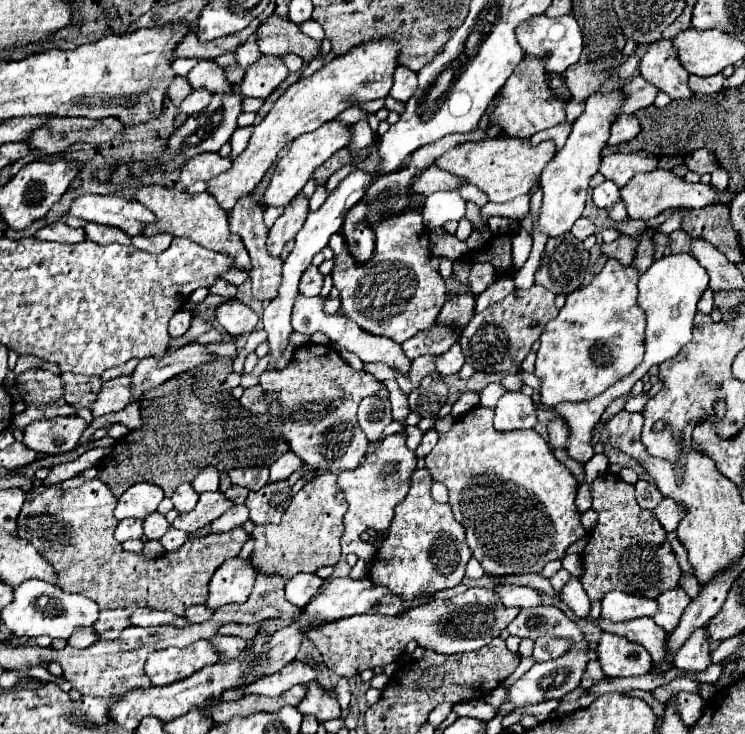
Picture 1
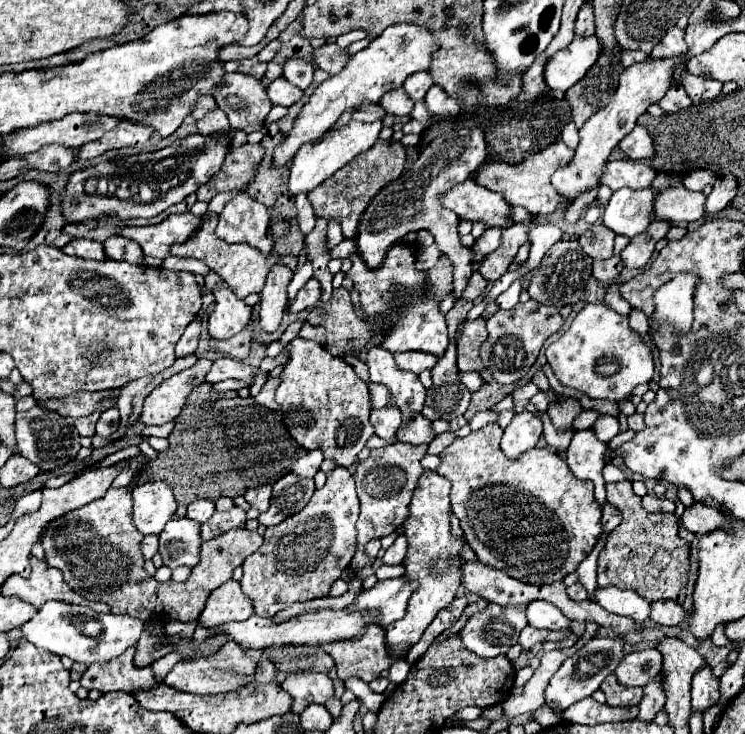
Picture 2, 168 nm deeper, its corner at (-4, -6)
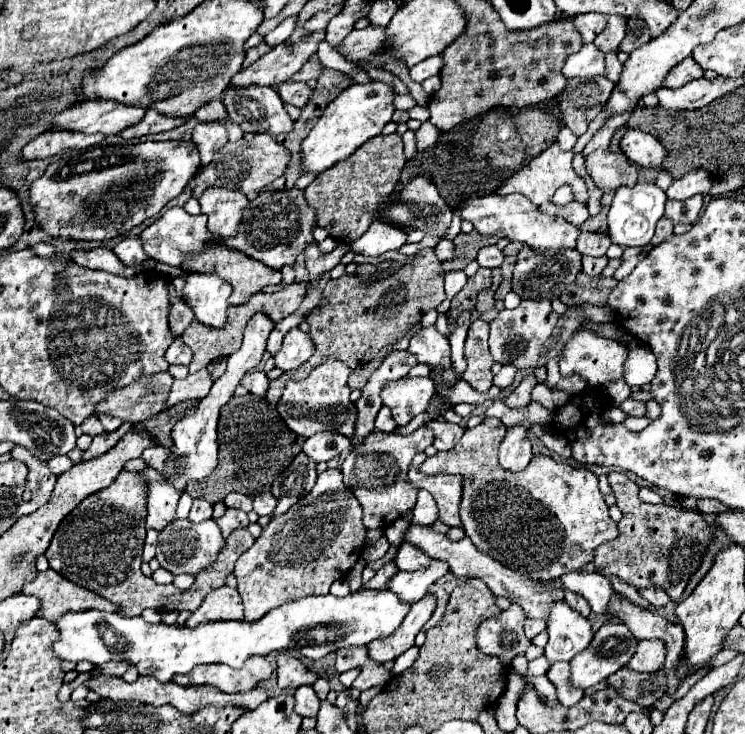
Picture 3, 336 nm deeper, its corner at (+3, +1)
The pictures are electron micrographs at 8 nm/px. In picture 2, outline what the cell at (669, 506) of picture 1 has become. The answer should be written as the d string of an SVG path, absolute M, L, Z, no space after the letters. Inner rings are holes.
M695 501L691 507L685 507L685 513L681 515L681 525L695 535L705 535L715 529L727 529L729 521L715 507L705 507L705 503Z

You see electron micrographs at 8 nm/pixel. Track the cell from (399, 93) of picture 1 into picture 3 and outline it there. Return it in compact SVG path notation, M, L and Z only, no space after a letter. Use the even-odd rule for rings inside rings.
M430 56L430 58L422 60L422 62L418 62L414 68L410 68L410 78L414 82L424 82L426 78L438 74L442 66L444 66L442 56Z

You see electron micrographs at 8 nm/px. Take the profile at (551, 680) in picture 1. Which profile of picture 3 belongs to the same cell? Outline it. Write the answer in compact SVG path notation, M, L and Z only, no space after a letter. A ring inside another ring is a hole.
M604 624L596 634L594 640L590 642L590 646L580 652L572 662L572 686L576 688L588 688L598 684L600 680L606 680L610 674L618 672L620 668L624 668L630 660L630 656L634 656L638 648L638 638L632 636L632 632L624 626L624 624Z

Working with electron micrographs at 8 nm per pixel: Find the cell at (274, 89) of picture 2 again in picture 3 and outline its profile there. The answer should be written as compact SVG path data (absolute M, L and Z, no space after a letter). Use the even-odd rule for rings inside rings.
M288 80L284 84L278 84L276 90L278 90L278 94L282 96L282 100L286 104L292 104L296 108L304 108L308 104L308 100L312 98L312 88L308 84L304 84L304 82Z

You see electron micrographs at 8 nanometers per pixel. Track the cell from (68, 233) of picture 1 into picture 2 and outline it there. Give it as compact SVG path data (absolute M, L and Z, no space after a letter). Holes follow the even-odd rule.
M73 239L61 251L65 251L67 255L83 257L83 259L101 259L101 261L107 259L103 253L103 245L99 241L91 241L91 239Z

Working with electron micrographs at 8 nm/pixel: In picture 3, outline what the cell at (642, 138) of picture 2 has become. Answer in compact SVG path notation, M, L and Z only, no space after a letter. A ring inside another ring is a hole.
M628 130L620 142L622 152L642 168L658 168L666 158L664 146L642 130Z

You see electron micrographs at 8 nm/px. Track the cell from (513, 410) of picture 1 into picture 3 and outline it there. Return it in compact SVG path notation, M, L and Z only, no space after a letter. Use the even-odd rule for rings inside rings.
M522 426L508 428L502 444L500 444L500 466L508 472L520 472L524 470L532 460L532 442L526 436L526 430Z

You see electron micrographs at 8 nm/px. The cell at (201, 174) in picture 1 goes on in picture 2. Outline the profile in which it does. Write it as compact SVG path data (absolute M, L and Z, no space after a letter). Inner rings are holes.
M243 145L239 149L231 149L227 153L227 159L221 167L221 173L209 179L209 183L201 185L197 189L197 199L199 201L211 201L215 193L221 191L231 191L235 187L247 187L247 183L255 175L255 167L263 157L263 147L261 145Z

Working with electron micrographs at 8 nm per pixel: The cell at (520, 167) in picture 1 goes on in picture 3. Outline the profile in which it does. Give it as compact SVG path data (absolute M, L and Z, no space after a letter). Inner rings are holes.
M556 142L546 148L540 156L536 156L534 160L530 160L528 166L524 166L520 172L516 172L514 176L510 176L508 180L502 182L498 194L500 196L508 196L508 194L522 194L526 196L528 200L532 200L536 206L544 204L544 202L550 202L552 200L552 194L560 188L560 186L572 186L572 194L574 194L574 200L580 202L580 204L586 204L588 202L588 188L586 188L586 182L584 178L580 178L574 168L572 168L572 152L564 152Z

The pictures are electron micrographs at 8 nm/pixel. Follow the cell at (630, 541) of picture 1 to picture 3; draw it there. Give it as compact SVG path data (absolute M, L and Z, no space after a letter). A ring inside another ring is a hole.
M610 472L608 480L616 496L616 506L622 510L624 518L618 522L620 536L596 550L594 564L598 572L604 576L618 576L636 588L662 586L676 602L690 576L700 568L704 552L714 540L714 530L706 524L698 510L642 502L638 498L640 486L622 472Z

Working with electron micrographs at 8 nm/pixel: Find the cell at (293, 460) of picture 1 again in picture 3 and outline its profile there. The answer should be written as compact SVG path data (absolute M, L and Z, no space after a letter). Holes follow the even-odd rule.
M318 432L302 446L306 456L316 462L326 462L334 456L340 456L346 448L350 448L350 438L342 436L340 432Z

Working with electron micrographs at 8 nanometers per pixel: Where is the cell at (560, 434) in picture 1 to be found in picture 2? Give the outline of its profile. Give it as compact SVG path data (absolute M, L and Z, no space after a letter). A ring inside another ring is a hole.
M563 397L557 405L549 405L547 415L551 417L551 423L559 429L559 431L567 431L573 427L575 417L583 411L581 403L577 399L567 399Z

